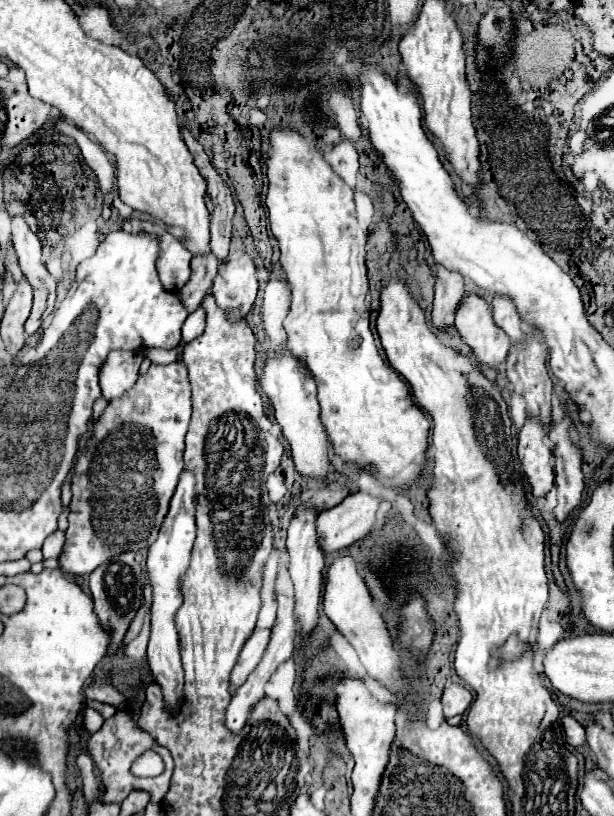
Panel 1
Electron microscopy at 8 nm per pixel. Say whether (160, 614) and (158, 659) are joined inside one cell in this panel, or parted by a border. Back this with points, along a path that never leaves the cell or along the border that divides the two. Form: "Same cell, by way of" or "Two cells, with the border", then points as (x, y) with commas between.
Same cell, by way of (156, 658)

